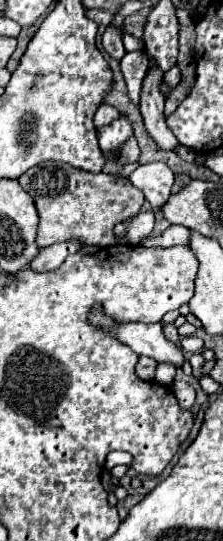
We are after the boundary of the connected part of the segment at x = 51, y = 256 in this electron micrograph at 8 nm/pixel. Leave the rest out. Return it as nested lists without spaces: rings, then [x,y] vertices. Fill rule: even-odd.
[[[76,240],[52,244],[52,246],[40,250],[40,254],[30,262],[30,268],[36,270],[36,272],[50,272],[50,270],[56,270],[56,268],[66,260],[68,254],[80,252],[80,248],[84,248],[84,246],[78,244]]]

